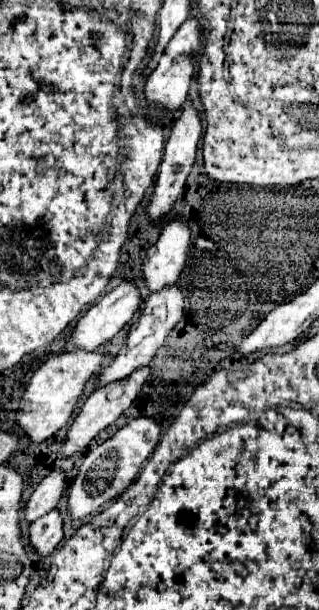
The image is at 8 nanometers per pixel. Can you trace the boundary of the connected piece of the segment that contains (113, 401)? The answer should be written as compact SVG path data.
M143 367L143 369L135 371L131 377L123 379L123 381L117 381L117 383L105 385L105 387L101 387L101 389L95 389L95 391L87 397L87 401L81 405L77 417L73 419L73 423L71 423L71 427L69 427L69 431L67 431L65 443L63 443L61 449L59 449L59 457L61 457L61 459L67 459L67 457L77 455L79 451L83 451L83 449L93 441L93 437L95 437L99 431L103 431L105 427L109 427L111 423L115 423L115 421L119 419L119 415L121 415L127 407L131 407L131 403L137 399L137 395L141 393L145 381L149 379L149 375L151 375L151 367Z

